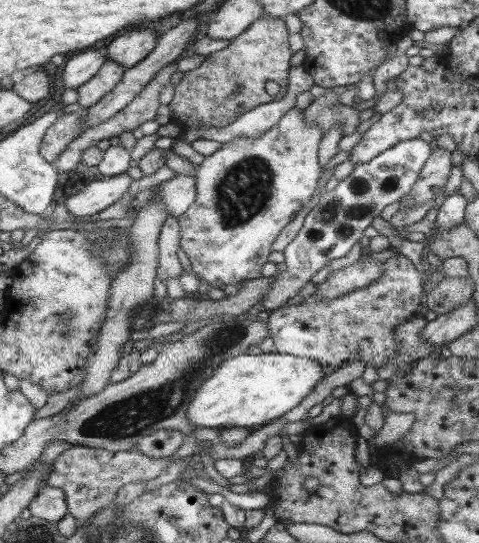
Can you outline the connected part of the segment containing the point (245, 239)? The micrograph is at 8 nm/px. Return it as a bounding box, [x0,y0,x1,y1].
[178,108,322,290]

